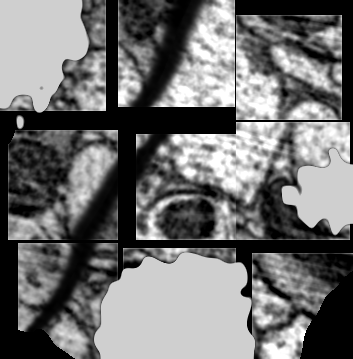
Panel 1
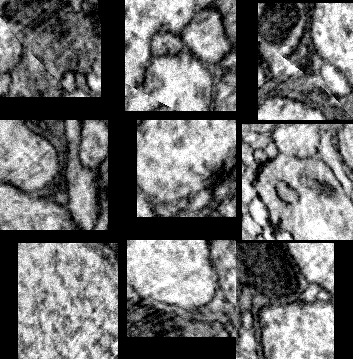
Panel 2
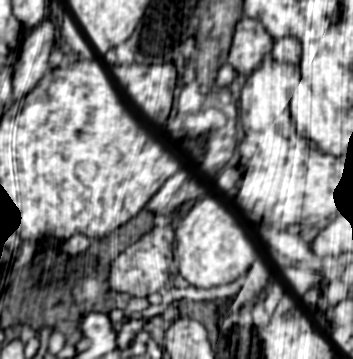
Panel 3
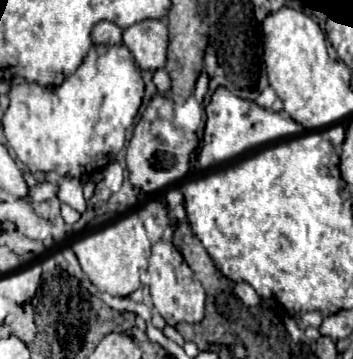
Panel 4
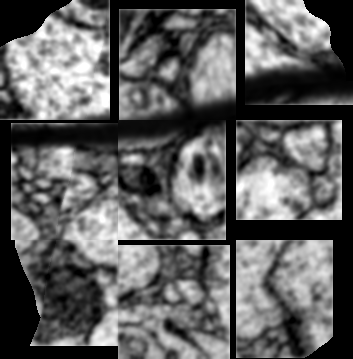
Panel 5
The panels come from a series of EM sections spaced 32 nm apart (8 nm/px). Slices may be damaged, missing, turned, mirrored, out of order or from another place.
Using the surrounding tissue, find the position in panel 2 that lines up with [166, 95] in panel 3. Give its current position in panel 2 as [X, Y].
[265, 333]

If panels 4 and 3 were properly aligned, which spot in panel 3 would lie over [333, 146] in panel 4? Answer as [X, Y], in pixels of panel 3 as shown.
[51, 71]

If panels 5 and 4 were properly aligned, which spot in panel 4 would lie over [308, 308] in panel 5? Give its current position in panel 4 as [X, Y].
[19, 56]

